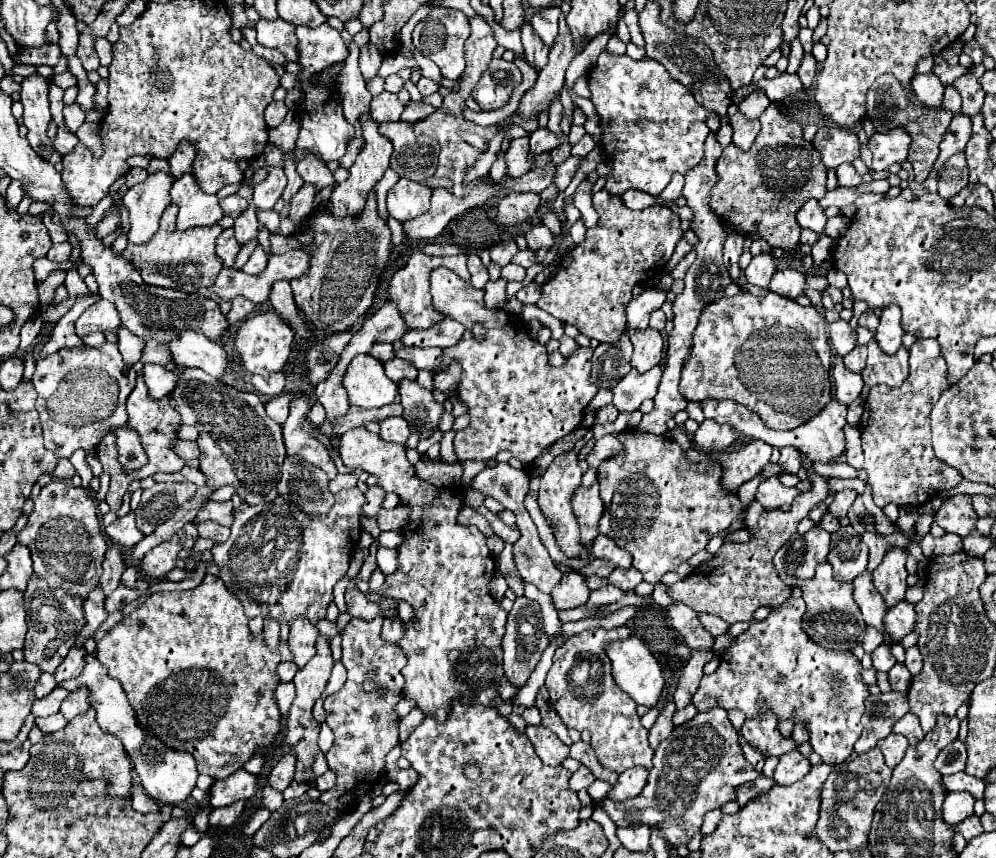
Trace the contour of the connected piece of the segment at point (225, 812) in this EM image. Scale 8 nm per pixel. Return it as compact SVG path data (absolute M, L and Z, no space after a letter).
M239 800L235 804L229 804L225 808L215 808L209 816L209 826L211 828L231 828L245 812L245 802Z

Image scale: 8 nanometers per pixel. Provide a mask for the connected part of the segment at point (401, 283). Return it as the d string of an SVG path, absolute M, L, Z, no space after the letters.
M415 252L407 266L399 272L395 272L395 276L391 278L391 284L389 284L389 298L391 302L395 302L399 306L399 312L401 316L405 318L407 326L413 330L413 328L431 328L433 324L441 322L445 316L435 312L433 306L431 306L431 294L429 294L429 276L433 272L433 268L451 268L459 278L463 278L465 282L469 282L469 270L467 270L467 258L463 254L459 256L441 256L441 258L433 258L433 256L427 256L423 252Z

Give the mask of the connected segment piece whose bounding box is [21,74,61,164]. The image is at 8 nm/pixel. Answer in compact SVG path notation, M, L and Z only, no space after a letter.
M39 74L27 76L21 82L21 102L25 106L23 124L27 126L27 140L39 156L49 160L49 164L61 162L59 152L53 150L51 140L47 138L47 126L53 120L49 112L49 78Z

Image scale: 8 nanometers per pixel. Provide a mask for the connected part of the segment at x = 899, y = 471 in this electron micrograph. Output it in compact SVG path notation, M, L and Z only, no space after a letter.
M917 340L911 346L909 356L909 376L899 388L887 388L887 386L873 386L869 390L867 402L865 402L865 414L869 418L861 418L859 432L861 432L861 444L865 452L865 472L867 472L867 484L873 488L873 500L879 508L885 504L895 506L911 506L919 508L919 504L925 504L929 498L933 498L939 492L947 492L955 488L961 482L961 474L951 468L949 464L943 464L935 458L931 448L930 417L931 408L935 400L939 400L941 392L949 388L947 382L947 366L939 352L939 344L935 340Z

